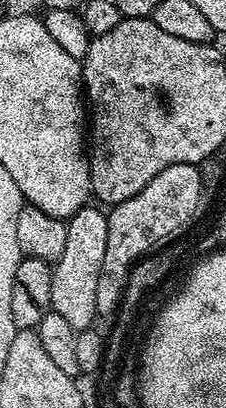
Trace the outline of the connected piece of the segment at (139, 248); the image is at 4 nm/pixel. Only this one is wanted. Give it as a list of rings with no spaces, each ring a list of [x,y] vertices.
[[[186,163],[171,165],[158,171],[158,175],[154,175],[154,179],[150,179],[150,183],[146,183],[138,195],[111,206],[106,231],[106,255],[102,258],[102,271],[98,275],[94,299],[97,318],[112,319],[117,316],[133,266],[159,246],[160,237],[168,236],[187,220],[187,216],[191,216],[197,194],[206,191],[206,181],[204,177],[200,178],[200,171],[197,166]]]

